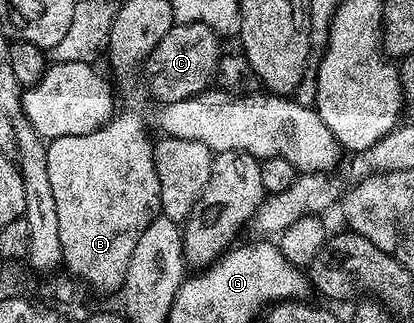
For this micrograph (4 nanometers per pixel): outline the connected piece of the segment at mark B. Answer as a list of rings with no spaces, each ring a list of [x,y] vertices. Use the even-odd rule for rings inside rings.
[[[145,92],[121,94],[120,101],[123,109],[117,112],[116,116],[103,125],[100,129],[90,131],[86,135],[66,135],[51,138],[47,142],[48,154],[46,155],[46,171],[50,171],[50,188],[54,191],[54,203],[58,207],[58,239],[62,243],[62,265],[66,270],[69,269],[74,276],[80,281],[85,281],[92,289],[97,289],[100,293],[116,293],[119,294],[124,287],[126,279],[126,271],[130,267],[130,258],[134,255],[135,245],[138,239],[142,237],[146,227],[150,227],[150,223],[158,216],[161,216],[161,189],[158,171],[155,169],[155,155],[153,153],[153,138],[148,138],[145,130],[144,117],[146,111],[144,103],[148,100]]]

